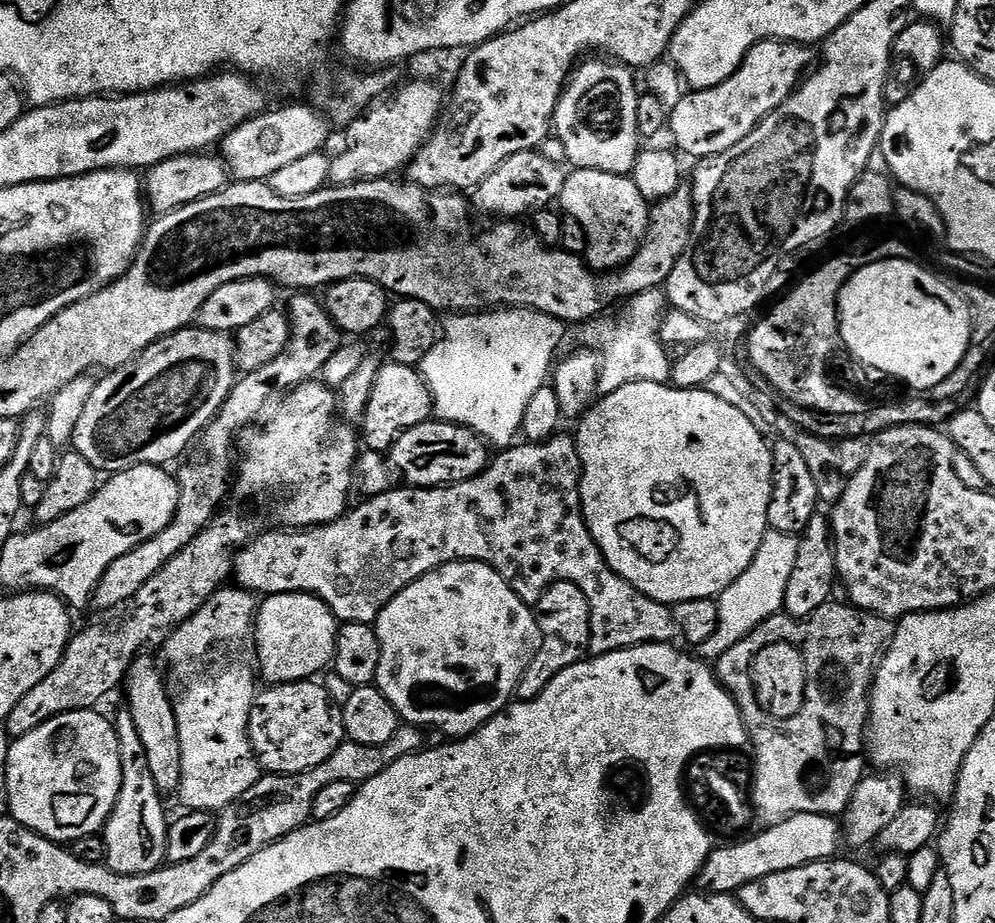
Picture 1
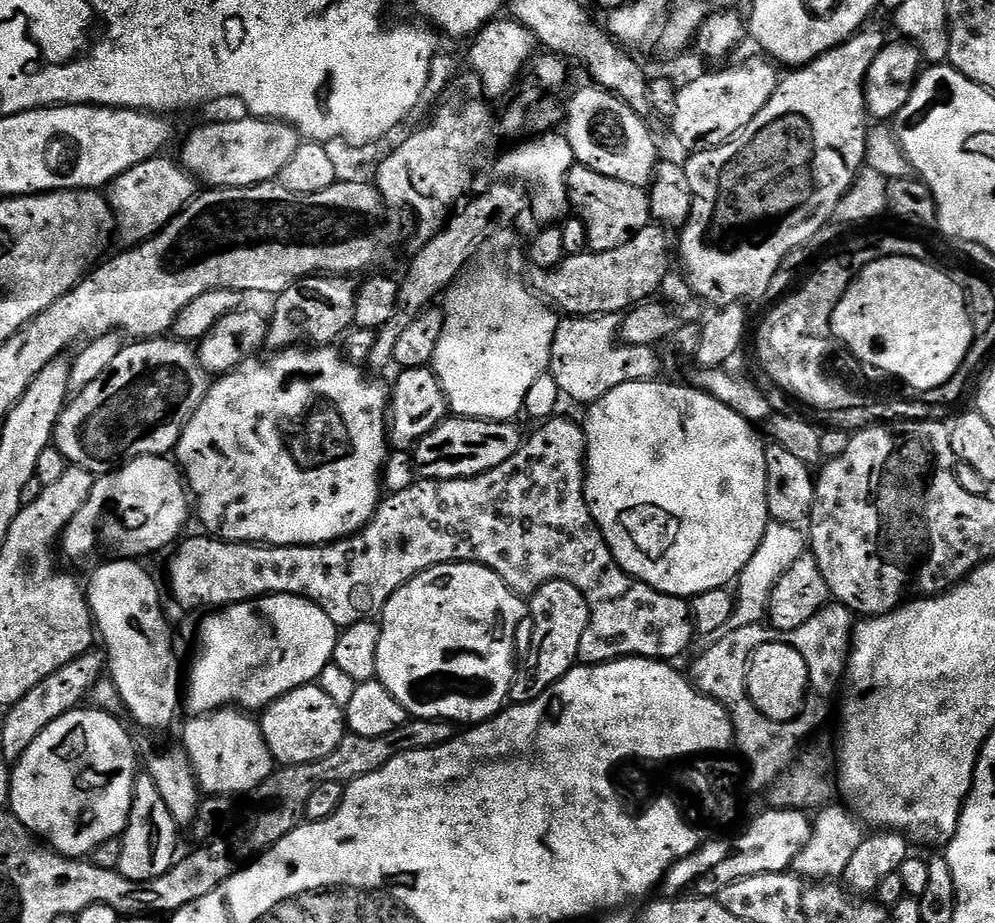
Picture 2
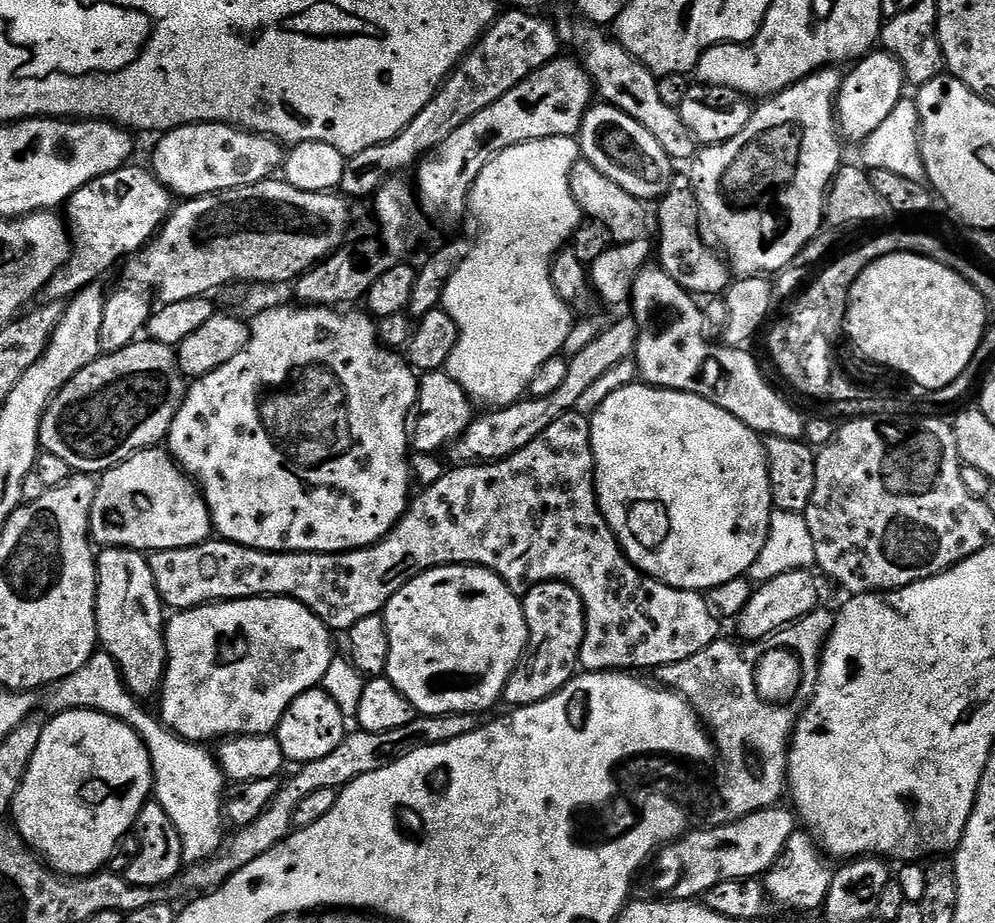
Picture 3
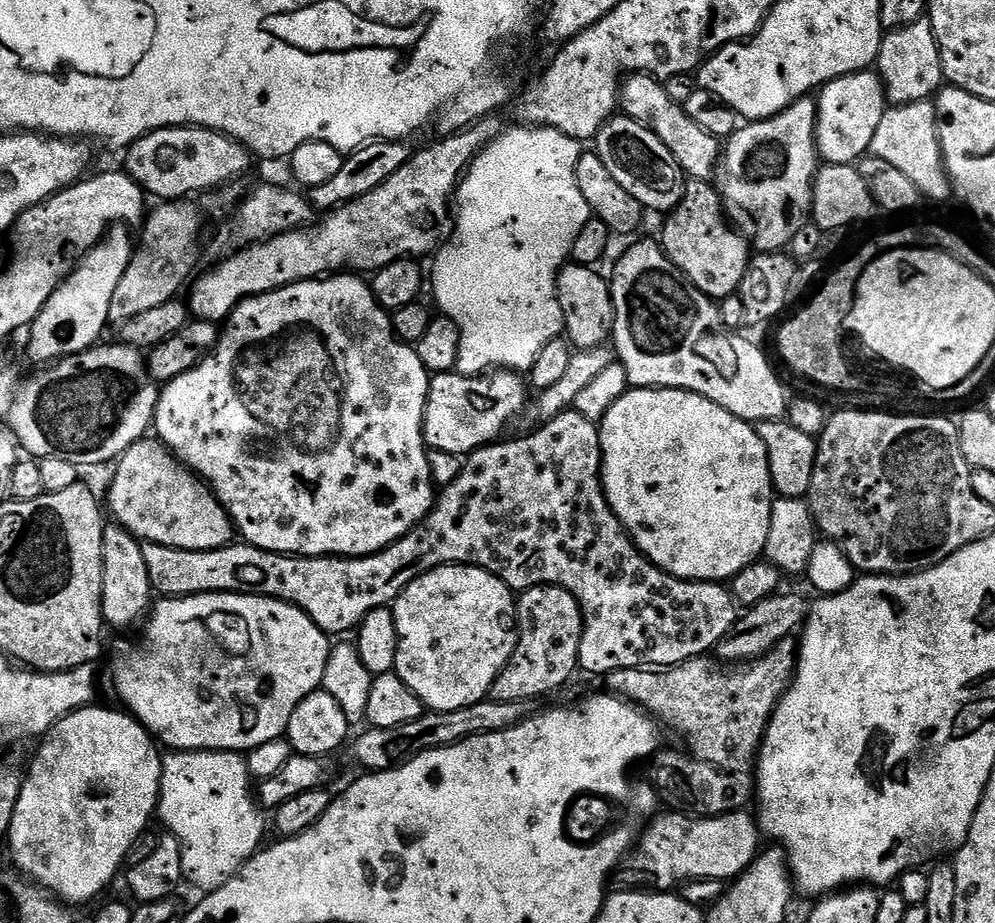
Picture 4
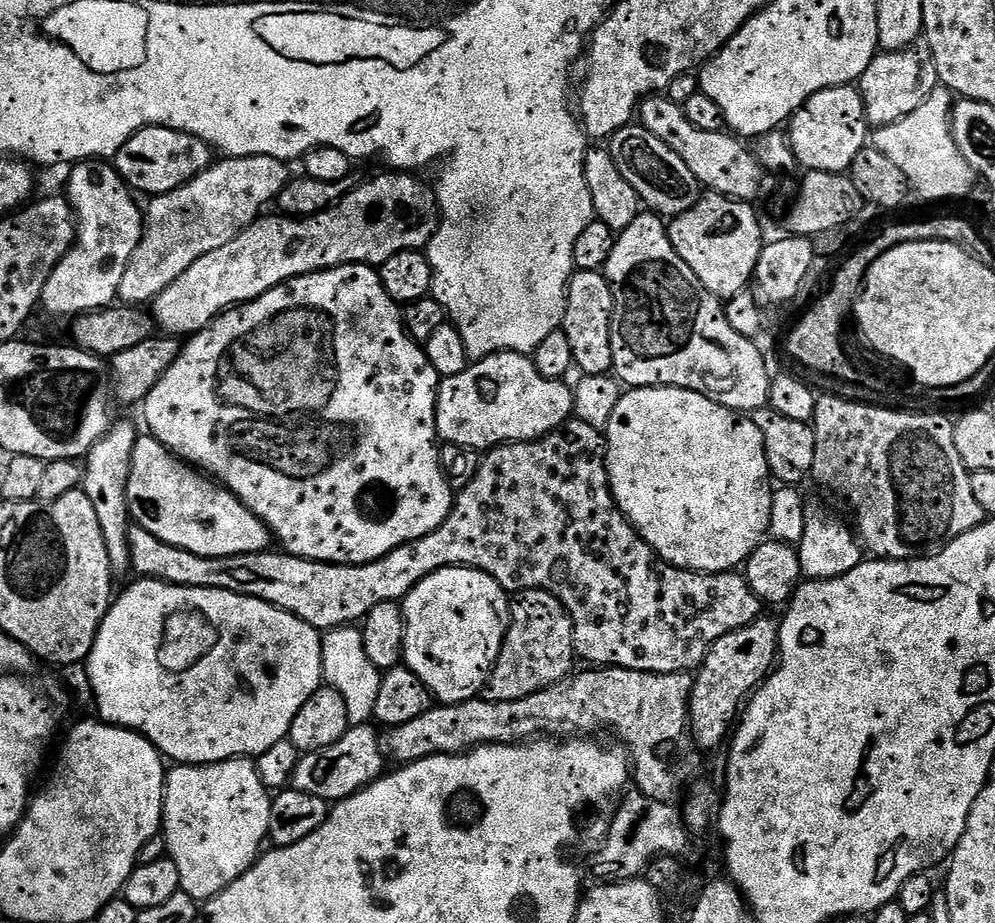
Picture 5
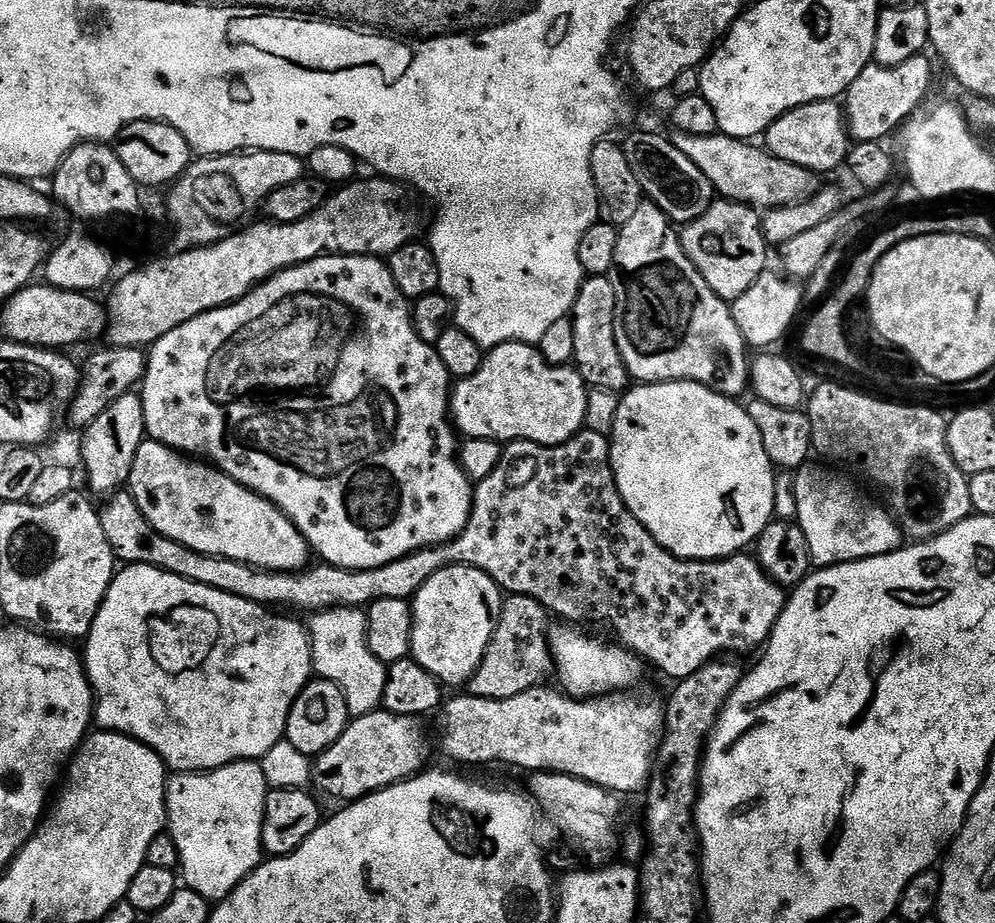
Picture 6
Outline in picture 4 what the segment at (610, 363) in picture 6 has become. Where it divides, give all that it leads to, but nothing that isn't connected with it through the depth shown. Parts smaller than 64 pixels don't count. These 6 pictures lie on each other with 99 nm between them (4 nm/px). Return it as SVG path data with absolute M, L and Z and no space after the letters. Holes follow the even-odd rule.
M565 263L556 275L556 301L562 306L564 332L573 349L598 348L609 343L616 311L609 281L596 273L595 267L586 264Z

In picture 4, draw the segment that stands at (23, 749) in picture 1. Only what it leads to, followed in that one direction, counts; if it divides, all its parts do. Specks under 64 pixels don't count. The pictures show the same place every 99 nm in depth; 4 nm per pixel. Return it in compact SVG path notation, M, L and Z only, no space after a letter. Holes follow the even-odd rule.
M89 706L80 708L76 712L71 712L66 718L59 720L52 728L52 731L39 741L40 749L37 750L36 757L32 760L32 765L27 765L22 794L18 798L18 806L12 815L10 830L6 837L8 848L12 851L12 860L16 863L17 869L15 868L15 871L21 877L35 882L43 891L59 898L68 906L77 906L76 904L84 904L87 900L94 899L119 874L120 867L122 867L122 872L126 864L127 851L130 850L130 846L134 845L134 840L149 827L150 824L148 823L154 820L160 803L162 752L152 733L127 711L111 712L108 708L100 707Z

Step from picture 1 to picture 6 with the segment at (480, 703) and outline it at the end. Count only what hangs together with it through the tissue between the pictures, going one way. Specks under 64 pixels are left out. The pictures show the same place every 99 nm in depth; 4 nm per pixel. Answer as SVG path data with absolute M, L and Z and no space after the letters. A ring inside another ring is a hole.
M469 564L440 568L438 574L417 590L411 601L411 659L430 670L441 685L467 685L490 646L503 605L502 589L482 570L471 568Z

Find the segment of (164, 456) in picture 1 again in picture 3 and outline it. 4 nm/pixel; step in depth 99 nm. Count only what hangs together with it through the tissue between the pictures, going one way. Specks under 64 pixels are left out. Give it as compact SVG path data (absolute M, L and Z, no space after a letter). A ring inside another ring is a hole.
M147 338L137 339L136 343L126 346L122 350L97 356L94 362L90 362L82 370L78 370L78 374L74 374L74 378L70 378L56 392L56 396L48 403L48 408L45 409L44 416L40 419L40 447L43 451L64 459L66 466L70 466L73 473L86 472L89 474L103 474L114 466L118 466L124 460L130 459L136 452L141 452L144 448L155 448L163 445L167 441L168 431L174 422L174 414L180 409L180 404L184 400L185 391L186 380L185 377L181 376L180 369L176 366L176 356L173 349L169 345L159 344Z

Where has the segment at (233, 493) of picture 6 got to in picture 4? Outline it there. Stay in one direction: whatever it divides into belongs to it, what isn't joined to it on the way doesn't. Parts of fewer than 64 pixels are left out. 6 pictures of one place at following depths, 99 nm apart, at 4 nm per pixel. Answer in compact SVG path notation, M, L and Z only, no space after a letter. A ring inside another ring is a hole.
M145 438L137 442L134 446L130 446L130 450L126 450L124 455L120 457L118 463L115 465L116 473L112 476L112 485L108 488L108 504L106 500L106 508L112 516L117 525L125 529L125 531L132 533L133 536L139 538L141 541L149 544L165 544L171 548L185 548L186 550L194 550L195 552L211 552L213 548L223 548L233 539L234 525L231 518L228 517L228 512L220 505L219 500L212 494L212 489L196 475L190 468L184 467L175 456L172 455L169 449L165 448L156 438Z

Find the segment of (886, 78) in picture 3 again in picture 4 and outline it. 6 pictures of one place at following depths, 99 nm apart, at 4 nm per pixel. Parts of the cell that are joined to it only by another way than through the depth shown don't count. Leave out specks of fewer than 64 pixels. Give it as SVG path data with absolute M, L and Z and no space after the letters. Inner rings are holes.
M875 71L855 72L819 89L816 100L816 151L824 164L855 165L869 151L886 111L884 84Z

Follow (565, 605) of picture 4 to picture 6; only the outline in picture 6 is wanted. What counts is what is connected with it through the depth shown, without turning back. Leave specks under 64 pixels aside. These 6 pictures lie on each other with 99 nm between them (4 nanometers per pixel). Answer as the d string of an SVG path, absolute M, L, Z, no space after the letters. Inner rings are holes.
M511 594L504 596L504 605L500 611L500 621L494 630L494 634L490 638L490 646L486 650L486 654L482 658L482 662L478 666L478 670L468 679L466 692L469 696L477 696L478 698L514 698L514 694L523 694L526 690L534 690L549 683L548 675L553 675L554 661L552 658L552 641L550 639L550 613L547 608L542 606L542 602L538 602L529 596L513 596Z

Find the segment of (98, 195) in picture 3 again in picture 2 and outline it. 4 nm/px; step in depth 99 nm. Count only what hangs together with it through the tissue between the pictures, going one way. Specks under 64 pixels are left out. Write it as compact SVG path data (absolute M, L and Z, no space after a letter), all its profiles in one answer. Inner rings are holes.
M161 154L152 160L147 160L141 164L134 165L130 170L126 170L107 185L106 195L108 204L112 207L114 217L114 228L118 233L118 240L124 246L135 246L143 241L150 240L159 234L169 224L174 217L181 212L184 207L191 204L198 192L198 181L192 173L185 170L175 159L167 160L167 155Z

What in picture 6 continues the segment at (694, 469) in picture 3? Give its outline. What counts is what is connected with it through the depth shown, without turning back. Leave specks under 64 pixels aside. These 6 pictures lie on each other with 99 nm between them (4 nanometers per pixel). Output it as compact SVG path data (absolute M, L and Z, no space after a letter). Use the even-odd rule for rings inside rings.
M671 380L665 384L640 384L627 389L620 396L618 418L614 418L614 430L610 437L612 446L612 473L616 479L618 490L622 494L622 502L650 530L652 537L670 554L679 560L724 560L745 551L747 546L755 545L756 539L766 530L766 526L776 516L774 510L774 490L776 489L777 469L770 462L770 454L766 454L766 446L762 446L762 434L758 434L758 426L754 426L747 407L731 396L723 396L698 382L689 380Z

